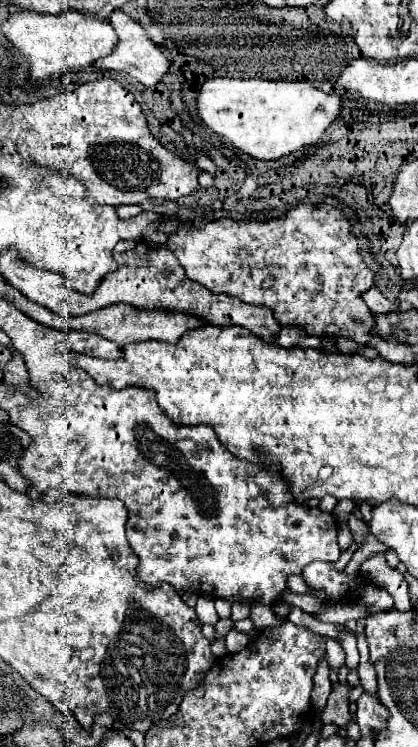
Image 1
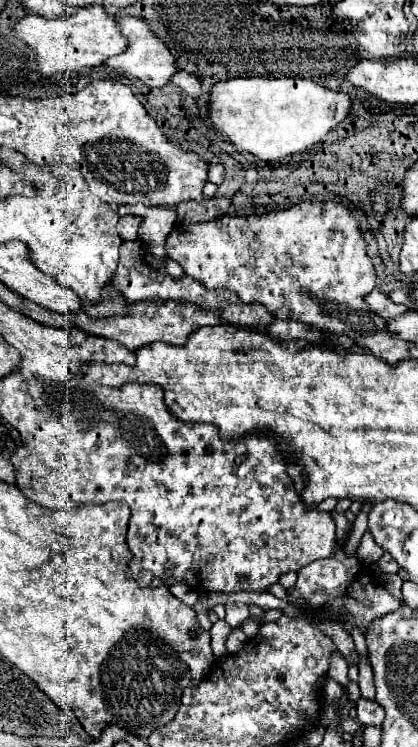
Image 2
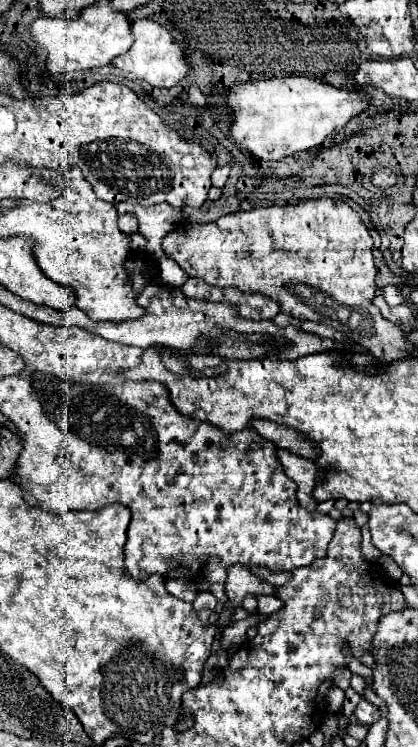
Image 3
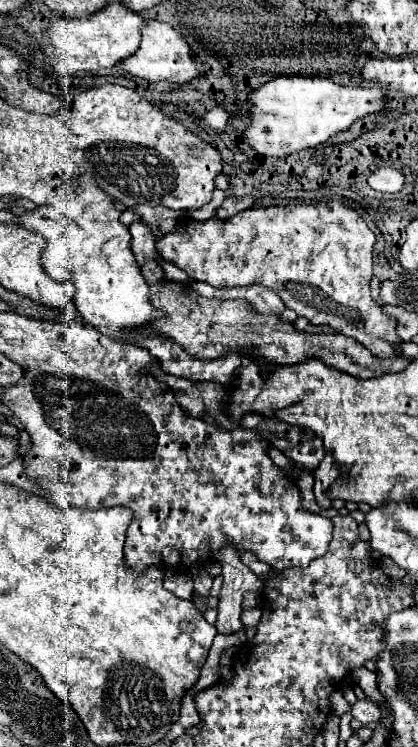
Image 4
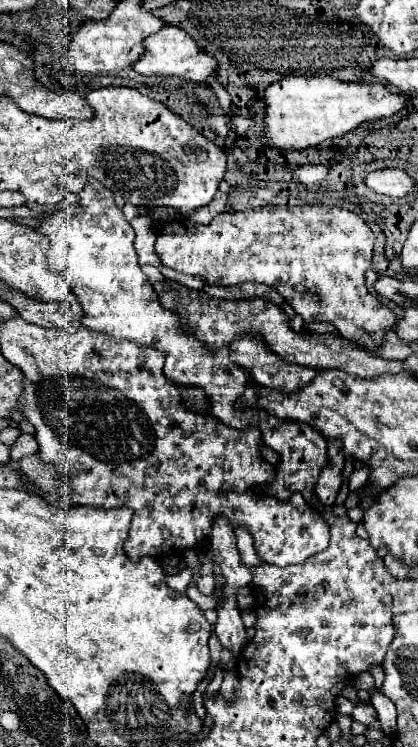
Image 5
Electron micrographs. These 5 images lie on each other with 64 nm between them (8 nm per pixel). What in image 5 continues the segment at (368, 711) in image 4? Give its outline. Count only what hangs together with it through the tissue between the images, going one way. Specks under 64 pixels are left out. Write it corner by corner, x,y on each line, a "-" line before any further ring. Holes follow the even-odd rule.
360,702
360,704
354,706
352,718
358,720
360,724
364,724
364,726
372,726
372,724
378,720
378,714
376,714
376,708
374,708
372,704
364,704
364,702

